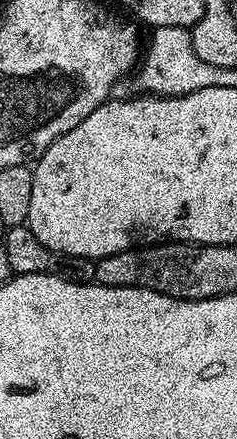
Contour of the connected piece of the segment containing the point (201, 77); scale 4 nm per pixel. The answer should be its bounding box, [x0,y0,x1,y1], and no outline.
[111,27,216,99]

